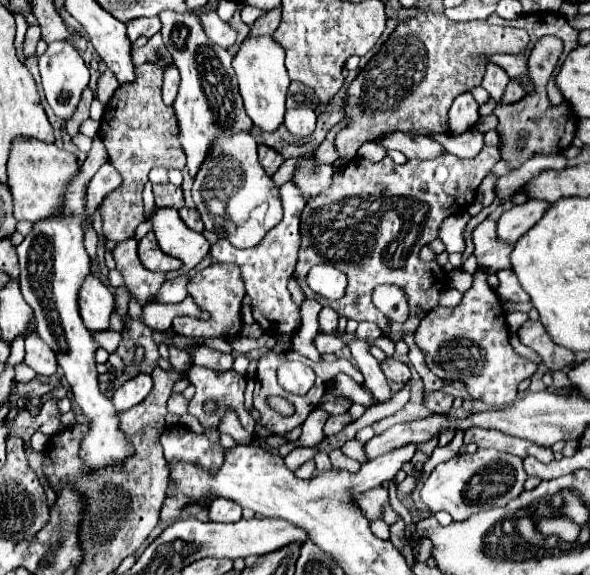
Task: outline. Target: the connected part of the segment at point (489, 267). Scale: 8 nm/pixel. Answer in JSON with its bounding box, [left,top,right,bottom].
[473,220,513,274]

